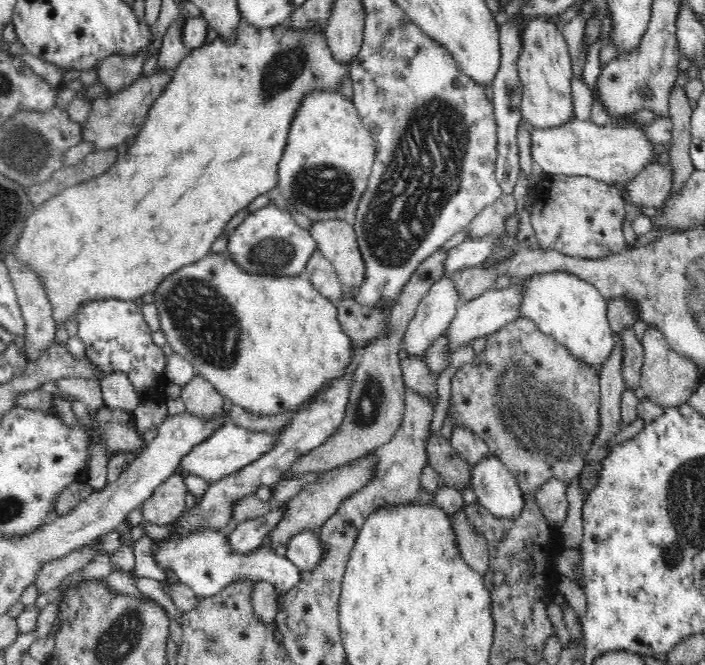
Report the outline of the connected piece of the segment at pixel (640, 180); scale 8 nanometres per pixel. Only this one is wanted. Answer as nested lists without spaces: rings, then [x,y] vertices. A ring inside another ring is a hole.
[[[668,162],[662,165],[660,163],[650,163],[644,170],[641,170],[631,181],[625,186],[628,192],[631,204],[634,206],[653,206],[658,208],[663,206],[666,198],[669,196],[669,190],[672,186],[672,167]]]

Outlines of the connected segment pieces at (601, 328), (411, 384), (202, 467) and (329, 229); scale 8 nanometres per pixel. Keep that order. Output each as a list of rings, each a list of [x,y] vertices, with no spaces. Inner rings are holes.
[[[546,272],[518,279],[527,281],[520,316],[532,319],[540,331],[567,348],[580,363],[594,369],[603,366],[615,348],[616,336],[612,335],[608,321],[607,300],[597,288],[566,272]]]
[[[403,349],[399,352],[399,361],[405,387],[427,396],[428,401],[433,406],[437,398],[436,380],[438,376],[429,372],[429,368],[427,368],[427,364],[422,357],[410,355]]]
[[[226,422],[223,427],[206,437],[206,440],[194,445],[194,448],[180,461],[178,472],[204,478],[209,483],[220,480],[221,477],[230,476],[233,472],[244,468],[245,464],[264,456],[264,453],[276,444],[275,436],[276,434],[267,432],[252,432],[232,422]]]
[[[344,219],[318,220],[310,225],[310,234],[333,266],[341,284],[356,290],[366,280],[364,257],[357,245],[354,226]]]

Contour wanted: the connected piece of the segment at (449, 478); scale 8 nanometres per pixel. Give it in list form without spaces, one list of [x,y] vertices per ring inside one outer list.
[[[441,433],[428,434],[427,441],[427,462],[430,467],[438,472],[448,487],[457,491],[470,488],[471,468],[453,448],[451,441],[446,440]]]

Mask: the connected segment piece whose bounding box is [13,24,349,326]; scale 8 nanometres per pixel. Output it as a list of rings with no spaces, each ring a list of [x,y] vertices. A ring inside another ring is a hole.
[[[240,24],[237,31],[237,38],[234,41],[222,41],[220,38],[214,40],[210,45],[191,49],[190,54],[182,59],[182,62],[173,69],[171,79],[167,82],[160,98],[152,104],[150,112],[145,116],[145,121],[134,143],[125,154],[116,155],[114,163],[102,174],[93,179],[76,183],[73,186],[62,189],[59,193],[46,199],[42,206],[36,206],[30,218],[26,218],[21,235],[14,245],[13,256],[21,264],[31,268],[40,278],[43,284],[45,296],[51,304],[51,311],[54,324],[62,326],[68,320],[76,319],[76,314],[85,303],[92,300],[116,300],[135,301],[148,292],[154,293],[158,284],[168,275],[178,272],[180,268],[190,266],[198,260],[208,256],[212,244],[221,236],[222,230],[227,222],[237,214],[242,208],[246,208],[250,202],[260,194],[264,194],[276,186],[277,174],[276,163],[279,163],[281,154],[284,152],[287,141],[289,124],[295,117],[295,113],[300,110],[300,105],[304,96],[310,94],[314,89],[328,89],[328,91],[338,91],[341,79],[347,75],[348,64],[340,64],[333,60],[326,43],[324,30],[309,29],[308,31],[290,31],[290,28],[281,26],[270,29],[258,29],[244,24]]]

